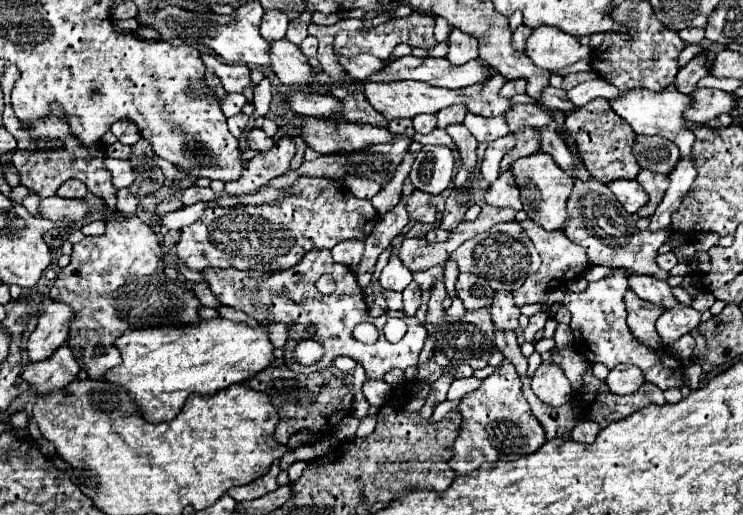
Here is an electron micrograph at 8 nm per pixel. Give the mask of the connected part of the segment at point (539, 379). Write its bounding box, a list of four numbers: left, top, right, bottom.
[532,364,572,408]

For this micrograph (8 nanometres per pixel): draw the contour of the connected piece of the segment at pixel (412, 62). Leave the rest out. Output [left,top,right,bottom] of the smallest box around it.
[370,56,492,88]

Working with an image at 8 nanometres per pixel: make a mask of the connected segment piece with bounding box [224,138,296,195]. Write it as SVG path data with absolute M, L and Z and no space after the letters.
M280 138L276 144L262 154L256 154L243 166L240 180L226 182L224 190L230 195L248 193L254 188L268 184L268 180L286 174L290 170L290 160L296 154L296 144L292 138Z

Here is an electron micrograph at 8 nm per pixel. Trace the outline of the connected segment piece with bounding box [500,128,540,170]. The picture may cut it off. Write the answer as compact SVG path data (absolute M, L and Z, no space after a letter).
M524 128L524 130L516 130L516 148L510 150L502 162L500 162L500 170L508 170L512 166L512 162L516 162L518 158L524 156L532 156L536 152L540 152L540 144L538 144L538 130L532 128Z

